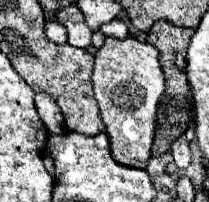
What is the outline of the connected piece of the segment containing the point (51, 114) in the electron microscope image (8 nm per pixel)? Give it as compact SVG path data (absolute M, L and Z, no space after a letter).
M39 92L35 96L35 106L37 106L37 112L39 112L41 120L45 122L47 130L51 134L63 134L63 132L67 132L61 108L57 106L57 102L47 92Z

